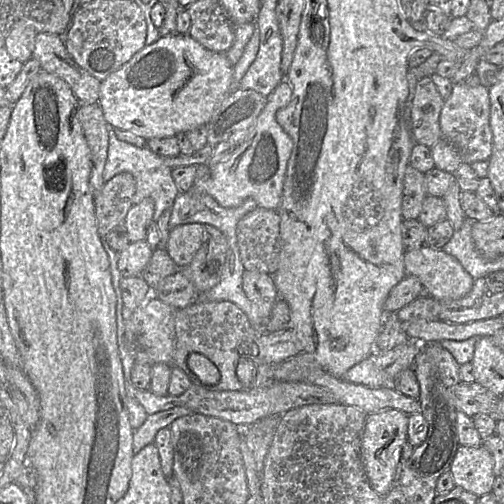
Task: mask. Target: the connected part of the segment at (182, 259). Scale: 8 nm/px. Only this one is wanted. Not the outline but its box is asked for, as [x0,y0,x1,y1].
[165,224,205,268]

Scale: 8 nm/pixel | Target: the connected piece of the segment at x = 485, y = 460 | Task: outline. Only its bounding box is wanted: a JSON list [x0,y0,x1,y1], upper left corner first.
[449,444,497,497]

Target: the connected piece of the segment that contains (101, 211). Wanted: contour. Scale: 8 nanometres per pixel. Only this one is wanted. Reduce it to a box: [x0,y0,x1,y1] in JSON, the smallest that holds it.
[94,172,136,238]

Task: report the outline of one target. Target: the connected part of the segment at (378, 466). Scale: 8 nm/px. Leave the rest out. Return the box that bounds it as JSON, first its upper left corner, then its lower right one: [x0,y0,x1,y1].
[361,409,408,496]

